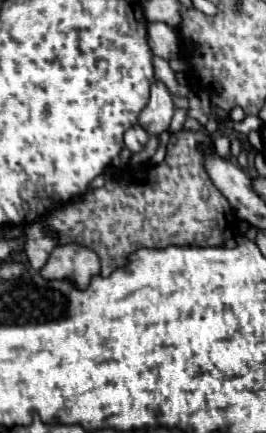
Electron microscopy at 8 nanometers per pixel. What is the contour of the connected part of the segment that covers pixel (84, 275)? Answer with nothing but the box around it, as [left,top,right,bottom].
[41,244,99,290]

